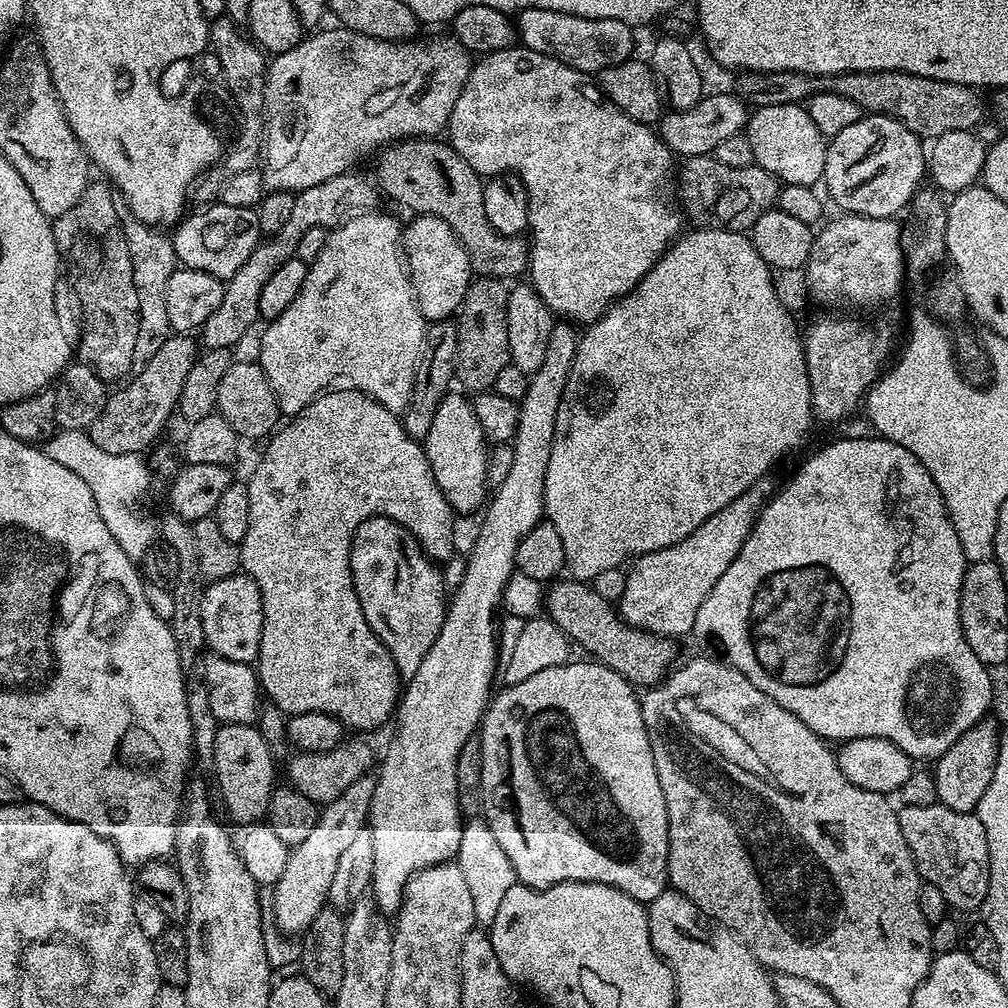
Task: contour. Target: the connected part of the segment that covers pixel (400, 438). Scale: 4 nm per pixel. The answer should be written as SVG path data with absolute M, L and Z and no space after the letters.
M344 388L341 392L327 391L323 396L310 402L296 416L291 417L279 430L272 433L270 439L263 445L264 453L252 472L252 477L246 480L250 494L250 527L246 529L246 538L240 543L240 567L243 575L254 578L258 590L262 594L262 646L254 665L260 686L265 697L268 696L284 711L285 717L298 714L330 714L338 718L345 729L356 734L368 734L375 728L393 719L402 695L402 681L396 672L394 662L386 650L386 646L370 630L366 618L362 614L362 606L358 602L358 594L354 590L352 571L350 570L350 546L354 538L354 530L366 522L371 516L388 516L391 520L405 525L409 532L423 546L436 562L444 562L454 554L454 513L446 502L442 490L438 490L438 482L434 482L434 470L430 470L430 462L424 453L421 441L410 438L406 434L401 417L397 413L386 410L374 397L359 392L356 388Z

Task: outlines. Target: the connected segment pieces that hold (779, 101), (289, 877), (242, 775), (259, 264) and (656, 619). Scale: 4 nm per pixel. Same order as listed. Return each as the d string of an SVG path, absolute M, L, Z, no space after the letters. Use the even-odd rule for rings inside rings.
M745 72L739 77L740 80L734 87L735 95L746 98L747 103L752 106L782 106L783 104L800 104L806 102L815 92L833 92L834 94L842 94L846 98L850 98L850 102L858 102L861 110L868 114L877 116L889 116L898 122L902 122L902 126L906 126L906 130L910 130L914 135L923 138L925 141L931 142L936 140L942 134L950 134L950 130L966 130L967 132L979 129L979 124L984 120L984 108L986 112L986 100L984 100L979 91L975 88L968 88L964 84L958 82L942 82L938 78L922 78L913 72L844 72L841 76L811 76L810 74L802 74L801 72Z
M369 774L358 778L338 798L323 805L318 822L306 842L295 845L289 851L286 870L271 889L272 916L277 928L285 934L302 934L318 918L318 914L328 904L330 882L334 879L334 870L338 867L338 857L349 846L368 823L368 811L374 798L376 776Z
M255 723L220 724L214 738L212 772L220 786L220 796L237 825L254 824L265 819L272 789L277 783L276 764L268 749L268 740Z
M345 174L336 176L333 180L322 182L318 186L310 186L306 190L295 193L296 201L294 210L291 211L287 223L283 224L282 230L274 235L261 239L256 245L250 258L238 266L238 274L234 274L226 281L222 302L218 302L218 310L206 318L203 328L199 329L198 336L202 341L203 347L235 349L235 344L251 330L260 320L260 311L258 310L258 297L262 294L262 286L270 279L270 274L282 266L282 262L293 259L298 250L298 242L306 230L315 228L333 229L341 223L353 210L368 210L373 207L372 204L378 197L378 192L371 183L367 184L360 176L356 174Z
M763 479L750 486L746 494L734 498L730 506L706 518L706 522L702 522L694 534L682 538L682 542L636 557L627 569L626 590L622 590L622 598L618 601L621 620L632 628L641 628L656 636L687 637L702 602L706 602L718 578L726 574L726 566L730 566L738 550L742 550L760 509L771 497L774 488L768 483L767 479Z

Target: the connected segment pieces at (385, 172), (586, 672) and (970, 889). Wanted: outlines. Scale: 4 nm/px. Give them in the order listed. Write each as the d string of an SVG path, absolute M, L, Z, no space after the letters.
M440 138L402 140L389 144L375 160L375 183L379 191L409 208L409 213L442 218L442 222L454 230L458 242L462 242L476 276L512 282L520 278L515 276L529 271L529 241L520 236L498 234L498 230L490 226L484 213L482 177L452 150L451 144Z
M573 659L571 662L540 670L538 674L531 675L525 681L501 687L501 692L499 689L491 697L478 729L482 742L482 816L490 830L494 830L498 846L506 850L506 858L510 858L510 866L514 866L517 881L525 884L527 888L549 888L562 882L594 882L614 886L622 890L622 894L630 894L630 898L647 906L669 887L668 819L666 798L662 798L662 786L658 782L658 770L654 766L650 738L642 722L640 696L637 689L629 684L626 678L622 678L622 674L610 670L599 662L583 659Z
M942 803L930 806L903 806L898 812L902 826L902 838L906 838L906 846L914 858L916 868L920 871L923 883L938 886L942 890L942 898L946 898L949 909L961 908L964 912L983 909L984 899L990 886L990 850L986 842L986 830L976 817L975 811L959 813L948 809Z

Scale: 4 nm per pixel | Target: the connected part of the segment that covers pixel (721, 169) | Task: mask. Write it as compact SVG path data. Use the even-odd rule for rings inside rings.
M715 155L689 156L678 168L678 203L683 215L693 220L693 225L706 228L721 228L731 232L747 233L775 205L776 196L782 187L781 181L771 176L766 170L756 167L755 163L750 166L725 166L718 162Z

